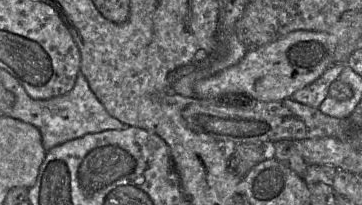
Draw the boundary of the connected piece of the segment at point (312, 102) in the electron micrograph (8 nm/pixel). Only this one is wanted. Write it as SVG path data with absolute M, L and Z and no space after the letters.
M332 64L317 80L293 93L290 99L315 108L320 107L332 95L332 87L340 80L344 64Z

